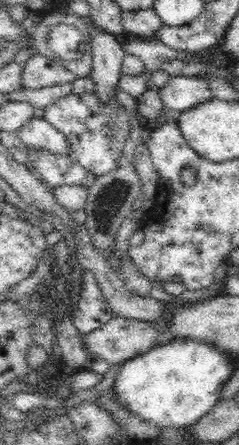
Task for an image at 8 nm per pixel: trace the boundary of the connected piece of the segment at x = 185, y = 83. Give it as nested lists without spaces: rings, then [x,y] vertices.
[[[172,76],[159,91],[160,99],[166,108],[178,112],[188,110],[213,97],[208,83],[197,76]]]

